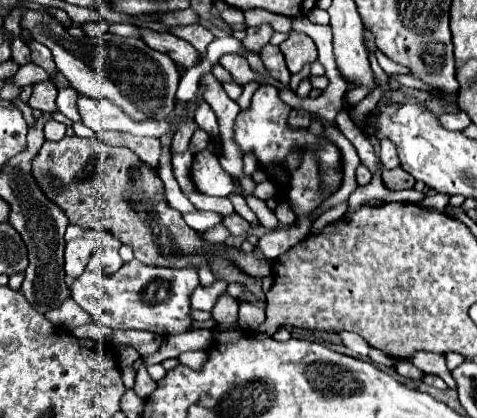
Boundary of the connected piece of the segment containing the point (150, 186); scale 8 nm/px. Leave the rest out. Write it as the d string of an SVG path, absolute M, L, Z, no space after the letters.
M73 136L73 138L63 138L63 140L59 140L59 142L45 142L43 146L41 146L41 150L39 150L39 154L37 154L37 158L33 160L33 176L37 178L37 184L41 186L41 190L45 192L45 196L51 200L51 202L55 202L65 214L67 214L67 218L71 220L71 224L77 224L77 226L83 226L83 228L99 228L99 230L105 230L105 232L111 232L113 236L117 236L123 244L131 244L133 246L133 250L135 250L135 258L139 260L139 262L143 262L143 264L147 264L147 266L165 266L165 268L187 268L187 266L193 266L195 270L199 270L201 268L201 264L203 262L209 262L209 266L211 266L211 260L213 258L227 258L227 260L231 260L241 272L245 272L245 274L249 274L249 276L255 276L255 278L265 278L265 276L269 276L271 274L271 264L269 264L269 260L265 260L265 258L259 258L259 256L255 256L253 252L243 252L243 250L239 250L239 248L231 248L231 246L207 246L207 244L203 244L201 240L199 240L199 236L197 236L197 232L195 230L191 230L185 222L183 222L183 218L181 218L181 214L177 212L177 210L173 210L173 208L169 208L167 206L167 202L165 202L165 198L163 198L163 182L161 182L161 178L157 176L157 174L153 174L147 166L141 166L141 162L137 162L137 156L129 150L129 148L111 148L111 146L103 146L101 142L97 142L97 136L91 136L91 138L77 138L77 136Z

